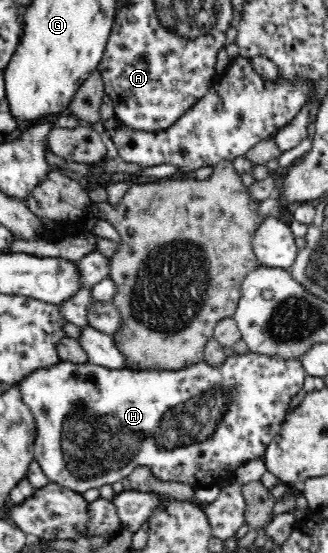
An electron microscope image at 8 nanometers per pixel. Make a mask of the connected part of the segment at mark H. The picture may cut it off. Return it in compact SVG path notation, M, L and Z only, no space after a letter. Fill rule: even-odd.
M251 350L245 353L224 356L220 364L208 364L205 360L193 365L186 365L178 370L142 369L128 370L127 368L109 369L100 365L89 363L75 363L59 360L50 366L31 370L16 381L23 403L32 411L36 423L36 436L34 442L34 458L39 462L41 469L47 474L47 479L61 487L70 489L75 493L83 493L87 489L99 488L105 483L111 485L121 481L129 475L137 464L151 468L151 472L160 480L181 481L199 487L221 486L224 482L233 480L235 471L248 461L262 458L267 447L275 440L275 435L281 427L293 397L303 389L306 376L301 358L283 358L269 356L264 353L255 353Z

